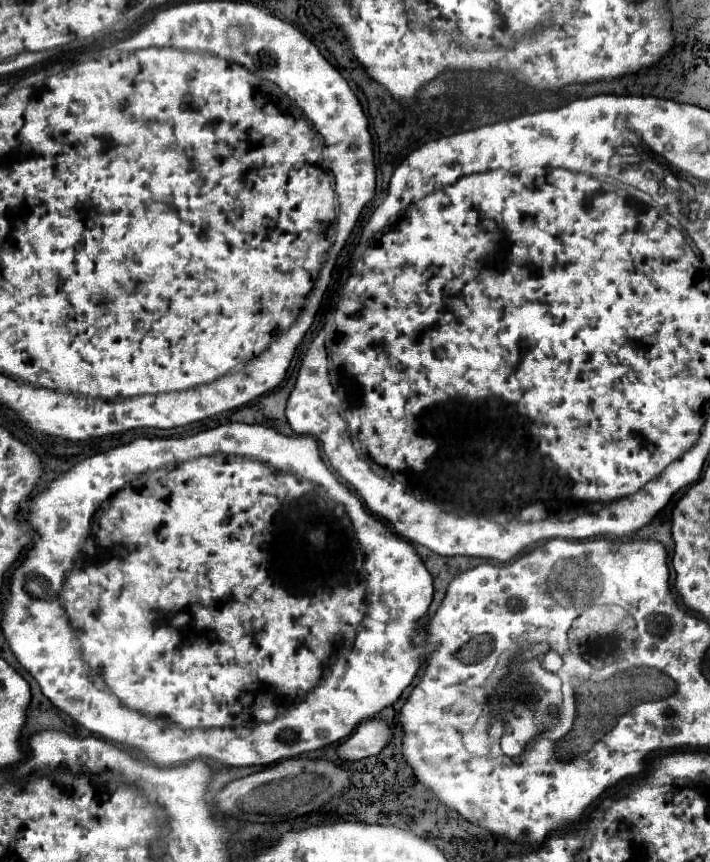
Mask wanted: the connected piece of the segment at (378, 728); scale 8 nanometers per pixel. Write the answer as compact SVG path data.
M382 720L362 722L352 736L348 736L336 750L342 762L354 762L378 754L390 740L390 726Z

